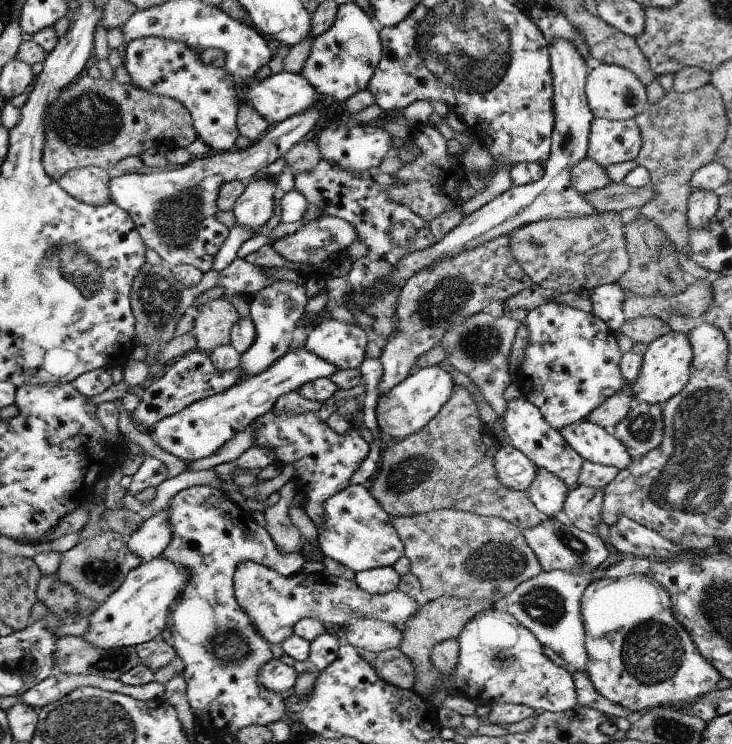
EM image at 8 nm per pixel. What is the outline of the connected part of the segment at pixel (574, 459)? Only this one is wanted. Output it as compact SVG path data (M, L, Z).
M518 397L516 400L507 401L505 404L505 410L503 415L503 430L507 434L507 442L513 448L516 448L526 456L536 467L543 468L555 476L559 476L565 483L568 489L572 489L577 486L577 478L579 478L579 470L581 470L581 464L585 462L575 450L573 450L565 440L559 431L551 428L541 412L528 403L523 397Z

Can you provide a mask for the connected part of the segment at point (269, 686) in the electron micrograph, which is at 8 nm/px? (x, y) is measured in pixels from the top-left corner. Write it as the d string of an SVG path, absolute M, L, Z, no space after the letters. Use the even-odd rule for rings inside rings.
M271 658L259 668L257 680L265 690L284 695L292 690L296 675L293 667L284 664L278 658Z

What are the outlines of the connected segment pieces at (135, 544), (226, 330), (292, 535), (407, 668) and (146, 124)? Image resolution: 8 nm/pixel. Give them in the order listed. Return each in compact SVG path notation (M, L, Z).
M167 507L142 520L139 528L124 538L129 552L133 552L140 562L159 557L171 538L171 528L167 526Z
M222 297L199 306L191 330L196 342L195 350L209 354L213 348L229 343L231 324L239 318L230 301Z
M284 487L279 492L279 500L262 511L265 519L264 529L269 534L271 542L275 544L275 548L283 554L299 552L303 544L302 536L287 517L287 510L289 510L293 496L295 496L293 487Z
M356 649L359 656L375 670L377 676L395 688L409 690L413 686L414 671L410 660L398 649L387 649L378 653Z
M83 74L72 83L61 88L55 102L47 108L43 120L45 132L41 148L41 166L45 174L55 181L72 169L95 166L108 171L125 156L139 157L143 151L153 149L165 154L175 147L185 148L196 139L192 118L177 100L145 92L131 83L121 84L116 79L98 79Z

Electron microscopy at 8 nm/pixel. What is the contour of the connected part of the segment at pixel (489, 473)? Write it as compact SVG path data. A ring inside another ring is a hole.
M453 386L449 400L439 412L415 434L399 442L388 444L381 451L379 468L369 480L369 494L389 516L413 516L439 508L453 508L486 517L497 517L511 522L522 531L541 522L541 513L533 506L524 491L505 488L497 482L493 458L497 446L491 432L480 422L473 395L460 386Z

